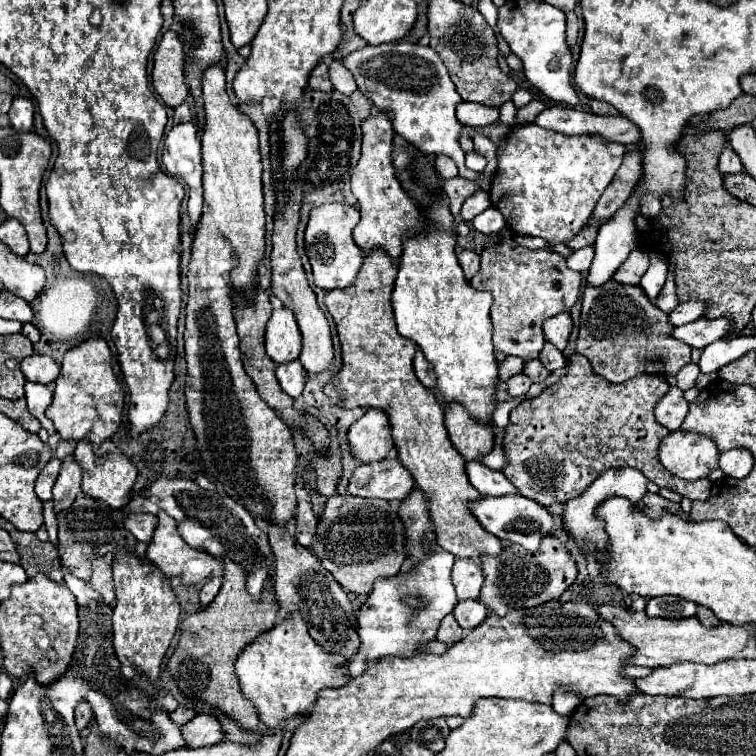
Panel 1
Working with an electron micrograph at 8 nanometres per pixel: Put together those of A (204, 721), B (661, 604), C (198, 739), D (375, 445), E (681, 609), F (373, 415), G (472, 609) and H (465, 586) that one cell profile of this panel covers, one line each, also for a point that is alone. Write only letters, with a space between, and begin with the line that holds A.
A C
B E
D F
G
H

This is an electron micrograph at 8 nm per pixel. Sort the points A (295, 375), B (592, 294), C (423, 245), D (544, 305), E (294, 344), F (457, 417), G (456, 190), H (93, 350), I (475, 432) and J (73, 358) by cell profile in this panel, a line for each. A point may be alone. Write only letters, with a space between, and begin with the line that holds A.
A
B
C
D
E
F I
G
H J

